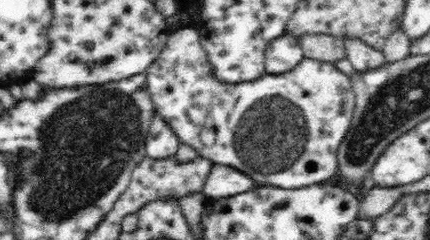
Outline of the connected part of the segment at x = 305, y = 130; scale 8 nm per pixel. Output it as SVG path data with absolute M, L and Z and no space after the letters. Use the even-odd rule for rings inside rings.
M187 21L179 30L168 36L168 40L163 50L159 53L157 60L145 71L145 78L147 78L147 88L151 95L156 114L162 117L162 120L173 129L174 134L176 134L181 144L193 148L198 156L206 158L215 164L230 166L240 170L247 174L247 176L250 176L260 186L273 185L282 189L296 189L301 188L301 186L311 186L311 184L322 184L337 174L336 154L342 138L345 138L350 127L350 122L355 116L357 103L355 102L355 93L352 89L352 80L349 80L349 76L345 76L343 72L339 72L335 68L335 64L331 64L331 62L321 61L321 59L317 60L313 57L304 57L301 59L301 62L297 63L297 66L281 74L263 75L261 78L257 78L257 80L252 80L251 82L240 82L237 84L225 83L219 81L217 75L213 73L213 67L211 67L211 61L207 57L207 51L201 45L201 38L196 24Z

